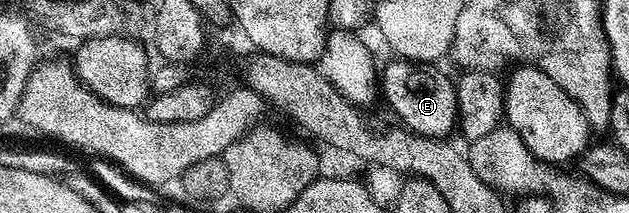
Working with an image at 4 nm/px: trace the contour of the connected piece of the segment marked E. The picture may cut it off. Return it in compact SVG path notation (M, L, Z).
M400 57L392 60L394 63L386 65L385 69L379 75L379 91L389 102L389 107L398 115L400 122L404 124L408 130L414 135L426 135L429 139L445 139L449 137L452 131L458 126L457 118L457 89L454 80L448 79L443 72L440 71L440 66L437 65L418 65L416 62Z

